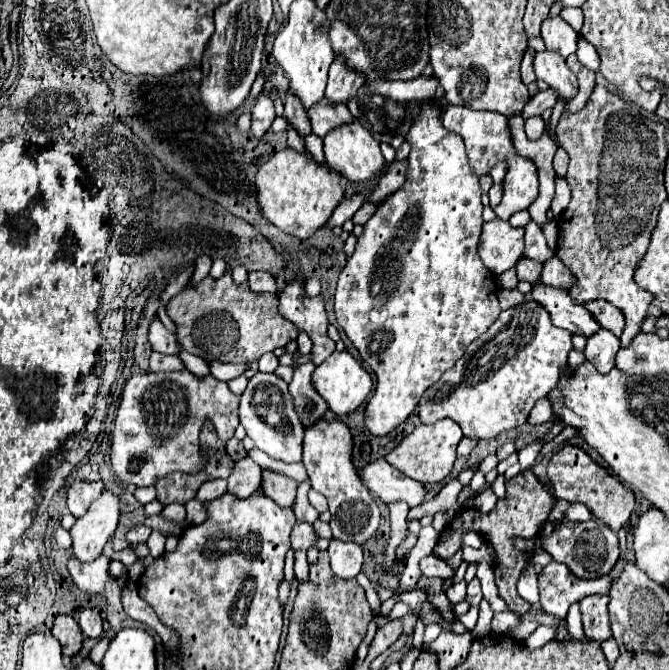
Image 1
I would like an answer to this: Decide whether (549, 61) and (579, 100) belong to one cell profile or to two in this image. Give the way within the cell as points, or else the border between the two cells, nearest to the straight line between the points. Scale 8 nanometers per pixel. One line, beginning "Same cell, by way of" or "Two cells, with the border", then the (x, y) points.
Two cells, with the border (566, 58), (567, 65), (576, 75), (578, 82), (578, 90), (576, 90), (575, 97), (568, 101)

